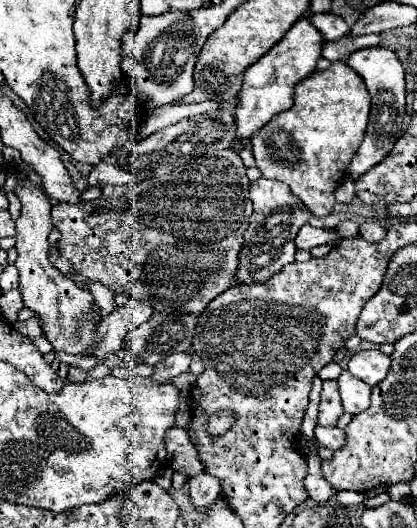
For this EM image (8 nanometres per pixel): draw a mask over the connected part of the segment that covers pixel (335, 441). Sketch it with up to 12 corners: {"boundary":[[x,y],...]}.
{"boundary":[[316,425],[322,447],[338,451],[346,443],[344,429]]}

